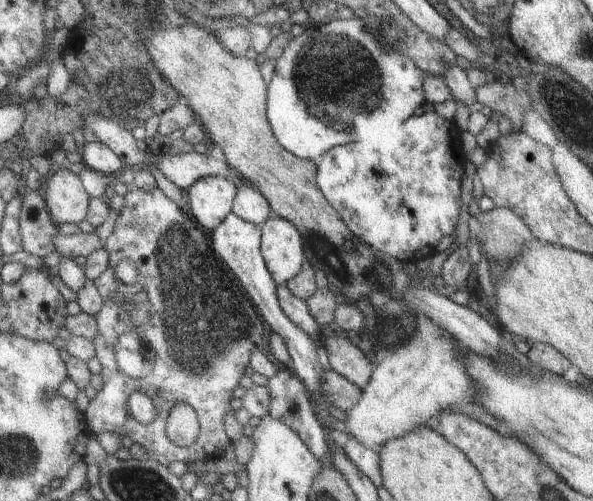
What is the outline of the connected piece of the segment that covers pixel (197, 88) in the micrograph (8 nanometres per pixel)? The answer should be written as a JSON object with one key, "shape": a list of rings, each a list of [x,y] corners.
{"shape":[[[191,19],[183,26],[175,26],[165,20],[163,24],[151,26],[145,36],[145,48],[162,79],[165,79],[176,93],[183,96],[192,108],[196,122],[203,128],[204,141],[217,144],[229,168],[236,170],[242,176],[242,180],[261,191],[276,217],[288,220],[299,231],[303,239],[304,260],[314,271],[323,272],[325,280],[334,289],[333,292],[343,294],[345,300],[350,303],[357,302],[359,298],[369,300],[374,292],[389,297],[391,287],[401,276],[391,273],[383,263],[375,259],[359,238],[347,230],[337,211],[326,202],[325,197],[317,188],[316,163],[309,159],[300,159],[287,152],[272,135],[265,116],[266,84],[261,79],[258,64],[253,59],[229,54],[221,46],[215,33],[209,32],[196,19]]]}

